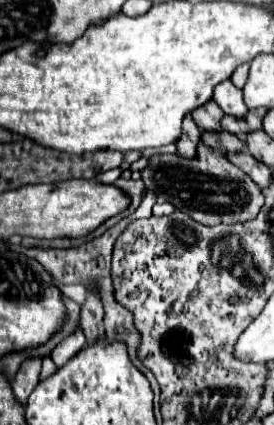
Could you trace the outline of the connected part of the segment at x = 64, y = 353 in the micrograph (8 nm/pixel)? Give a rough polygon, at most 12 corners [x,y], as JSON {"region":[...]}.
{"region":[[79,327],[51,353],[57,367],[62,367],[87,345]]}

